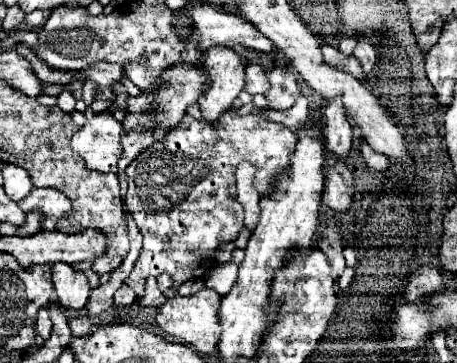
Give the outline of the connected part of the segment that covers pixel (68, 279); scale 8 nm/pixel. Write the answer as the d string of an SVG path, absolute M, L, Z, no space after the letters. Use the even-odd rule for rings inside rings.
M56 263L52 267L52 281L58 293L60 305L66 309L82 309L90 297L90 285L82 271L72 265Z

